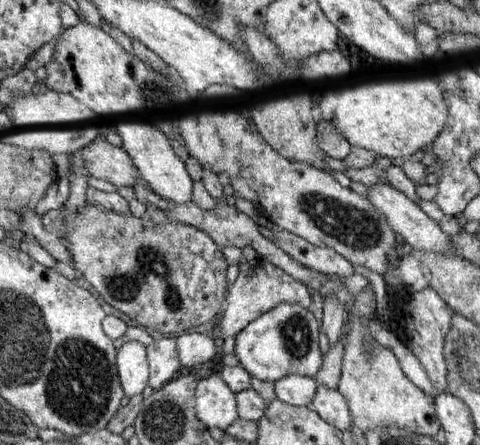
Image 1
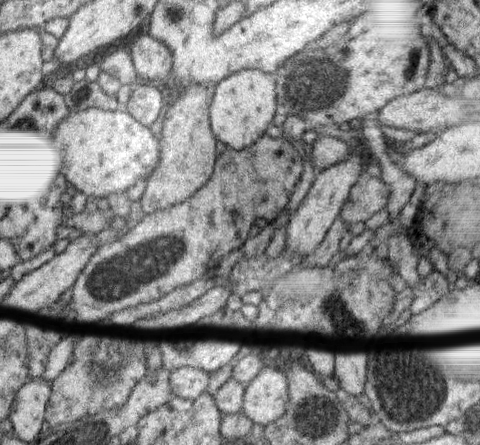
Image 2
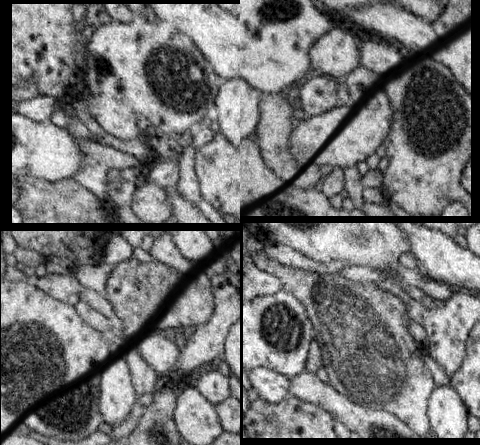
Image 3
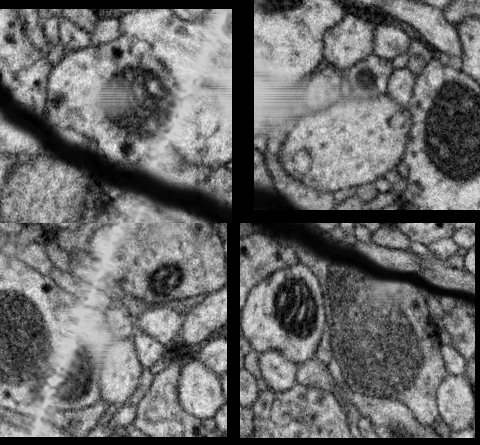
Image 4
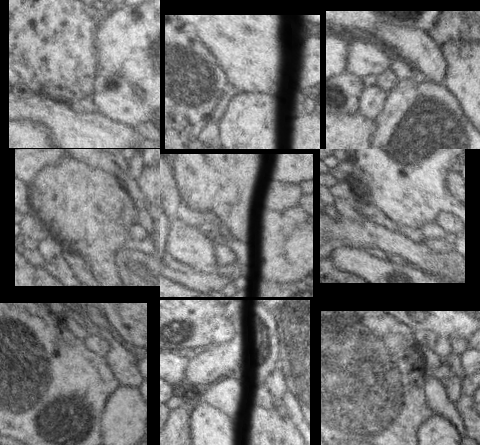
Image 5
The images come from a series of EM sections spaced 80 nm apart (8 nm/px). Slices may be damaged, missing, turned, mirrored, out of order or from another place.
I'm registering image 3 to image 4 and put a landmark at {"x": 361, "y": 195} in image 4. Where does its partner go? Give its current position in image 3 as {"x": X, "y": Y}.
{"x": 341, "y": 175}

